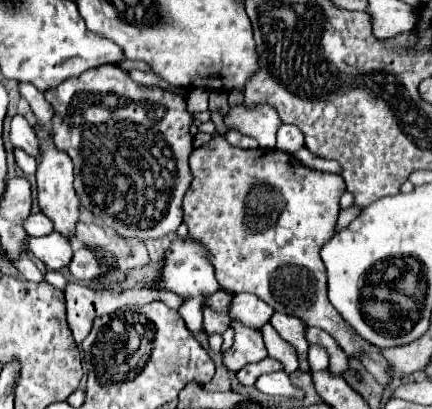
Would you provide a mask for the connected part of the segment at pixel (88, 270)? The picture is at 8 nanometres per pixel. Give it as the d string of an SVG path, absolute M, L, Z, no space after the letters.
M79 248L73 254L73 260L69 264L69 272L75 280L91 280L93 276L101 274L105 268L101 268L101 264L97 264L97 254L89 252L89 248Z

